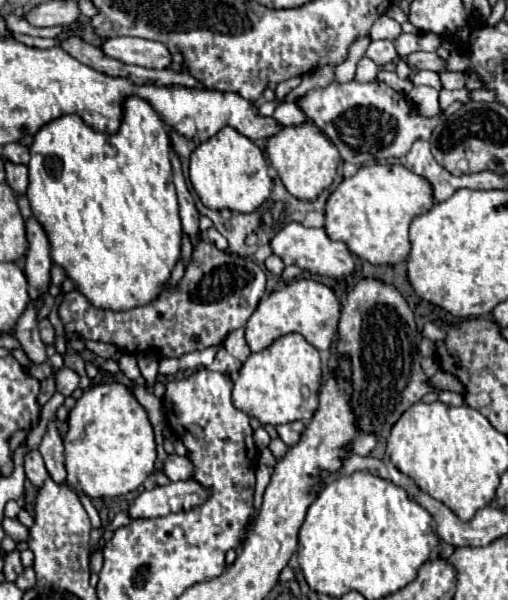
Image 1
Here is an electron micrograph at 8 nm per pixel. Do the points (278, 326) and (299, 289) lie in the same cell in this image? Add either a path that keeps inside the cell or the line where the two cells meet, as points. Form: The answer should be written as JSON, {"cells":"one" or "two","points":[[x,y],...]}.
{"cells":"one","points":[[286,327],[301,314]]}

